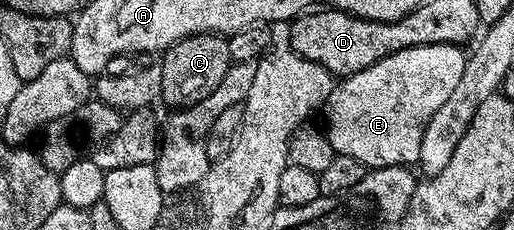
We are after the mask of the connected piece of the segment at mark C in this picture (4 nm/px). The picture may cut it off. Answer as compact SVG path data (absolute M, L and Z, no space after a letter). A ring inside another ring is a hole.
M193 34L187 38L182 38L176 44L172 44L166 50L161 51L160 58L162 58L160 59L161 101L167 102L170 108L200 104L200 100L204 100L204 96L209 96L220 85L220 80L224 80L224 76L232 64L226 38L221 34Z

